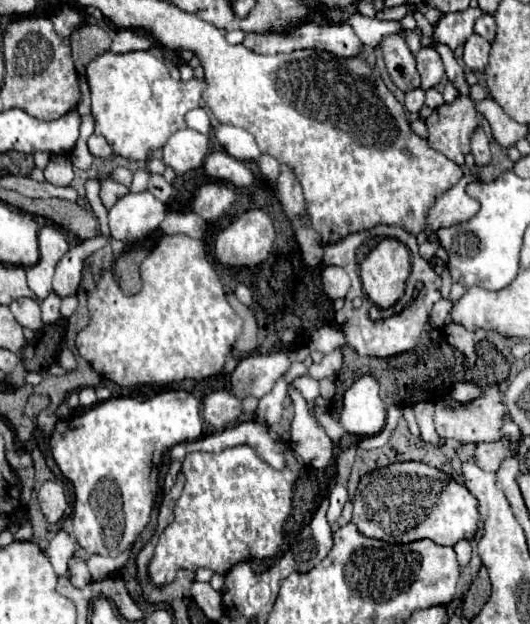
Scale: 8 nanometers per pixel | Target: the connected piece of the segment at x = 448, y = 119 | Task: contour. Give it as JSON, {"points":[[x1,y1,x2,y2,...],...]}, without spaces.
{"points":[[459,95,453,103,443,103,433,109,425,121,429,129,429,145,443,153,447,159,463,165,467,153,471,153,471,137,481,127,483,115,477,111,471,97]]}

